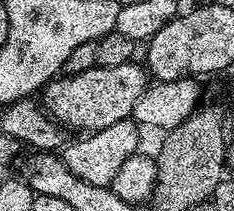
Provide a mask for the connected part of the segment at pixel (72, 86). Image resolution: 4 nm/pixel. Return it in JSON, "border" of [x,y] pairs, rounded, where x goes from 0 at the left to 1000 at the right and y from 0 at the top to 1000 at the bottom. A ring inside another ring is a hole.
{"border":[[[611,299],[415,313],[350,351],[244,360],[184,422],[179,493],[226,569],[329,607],[329,630],[372,635],[453,616],[453,597],[487,597],[487,578],[551,564],[590,464],[607,464],[637,393],[641,360]]]}

